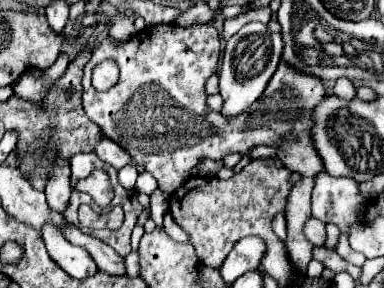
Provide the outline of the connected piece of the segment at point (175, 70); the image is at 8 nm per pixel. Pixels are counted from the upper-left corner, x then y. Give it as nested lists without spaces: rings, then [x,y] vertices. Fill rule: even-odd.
[[[212,23],[196,27],[180,25],[154,25],[146,27],[128,41],[118,41],[112,37],[102,39],[94,49],[92,59],[84,67],[84,111],[90,121],[94,121],[108,139],[120,143],[124,151],[136,161],[136,165],[158,181],[158,187],[164,193],[174,193],[190,179],[192,167],[200,159],[224,159],[230,153],[246,153],[254,145],[278,145],[276,157],[290,169],[302,175],[294,185],[288,205],[288,239],[286,251],[290,261],[306,271],[308,261],[312,259],[312,243],[304,237],[302,227],[310,217],[310,193],[312,177],[322,171],[322,161],[308,139],[308,121],[310,111],[316,103],[322,101],[324,87],[320,79],[298,73],[288,65],[280,63],[272,75],[264,95],[252,103],[244,115],[236,119],[224,119],[222,113],[212,111],[206,103],[206,81],[216,73],[220,59],[220,37]],[[114,59],[120,69],[120,79],[108,91],[96,91],[92,87],[92,69],[106,61]]]

